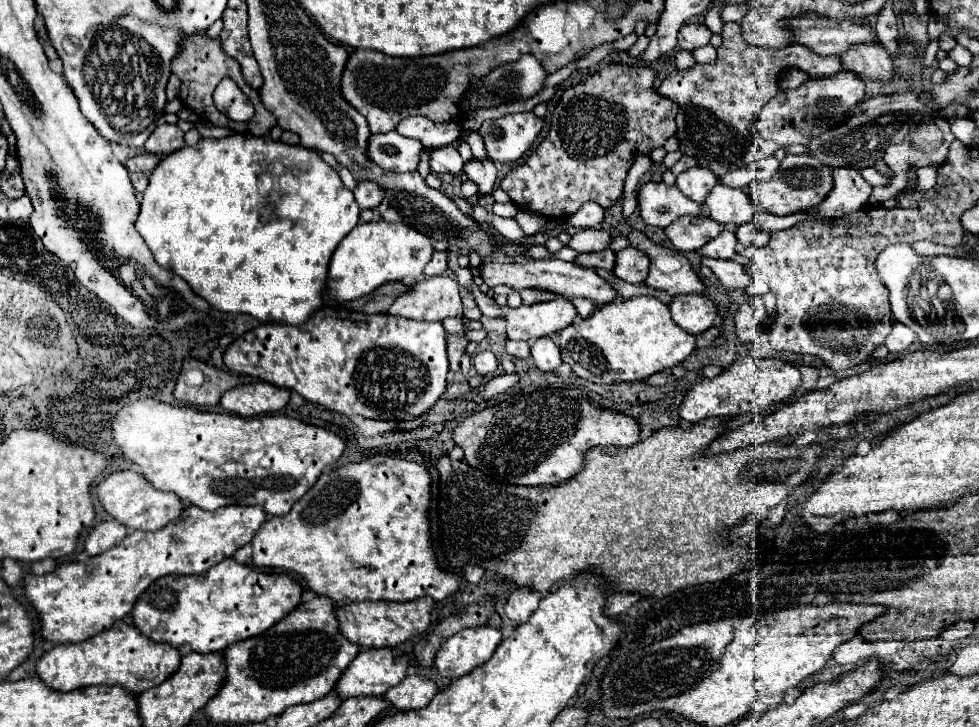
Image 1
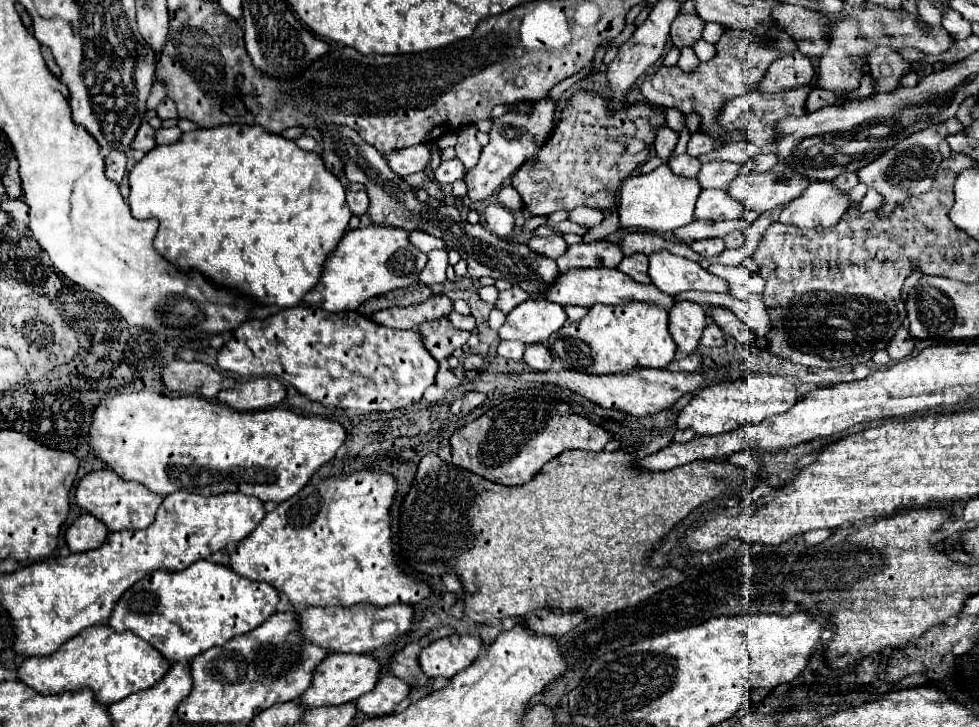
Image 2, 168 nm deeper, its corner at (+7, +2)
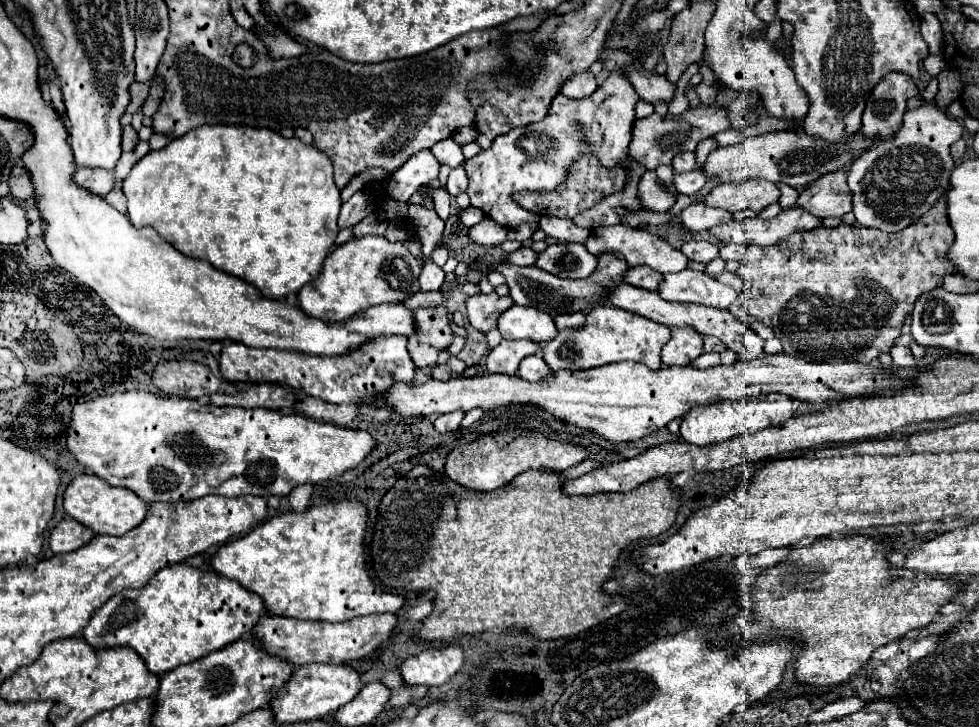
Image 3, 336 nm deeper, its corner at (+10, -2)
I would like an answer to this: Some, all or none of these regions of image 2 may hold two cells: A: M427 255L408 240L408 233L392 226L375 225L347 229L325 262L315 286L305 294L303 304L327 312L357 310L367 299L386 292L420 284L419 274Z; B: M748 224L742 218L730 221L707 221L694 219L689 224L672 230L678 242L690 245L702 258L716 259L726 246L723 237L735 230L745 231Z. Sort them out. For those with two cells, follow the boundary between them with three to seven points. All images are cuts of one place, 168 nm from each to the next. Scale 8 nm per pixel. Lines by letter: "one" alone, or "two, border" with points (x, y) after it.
A: one
B: two, border (722, 238), (696, 239), (690, 245)

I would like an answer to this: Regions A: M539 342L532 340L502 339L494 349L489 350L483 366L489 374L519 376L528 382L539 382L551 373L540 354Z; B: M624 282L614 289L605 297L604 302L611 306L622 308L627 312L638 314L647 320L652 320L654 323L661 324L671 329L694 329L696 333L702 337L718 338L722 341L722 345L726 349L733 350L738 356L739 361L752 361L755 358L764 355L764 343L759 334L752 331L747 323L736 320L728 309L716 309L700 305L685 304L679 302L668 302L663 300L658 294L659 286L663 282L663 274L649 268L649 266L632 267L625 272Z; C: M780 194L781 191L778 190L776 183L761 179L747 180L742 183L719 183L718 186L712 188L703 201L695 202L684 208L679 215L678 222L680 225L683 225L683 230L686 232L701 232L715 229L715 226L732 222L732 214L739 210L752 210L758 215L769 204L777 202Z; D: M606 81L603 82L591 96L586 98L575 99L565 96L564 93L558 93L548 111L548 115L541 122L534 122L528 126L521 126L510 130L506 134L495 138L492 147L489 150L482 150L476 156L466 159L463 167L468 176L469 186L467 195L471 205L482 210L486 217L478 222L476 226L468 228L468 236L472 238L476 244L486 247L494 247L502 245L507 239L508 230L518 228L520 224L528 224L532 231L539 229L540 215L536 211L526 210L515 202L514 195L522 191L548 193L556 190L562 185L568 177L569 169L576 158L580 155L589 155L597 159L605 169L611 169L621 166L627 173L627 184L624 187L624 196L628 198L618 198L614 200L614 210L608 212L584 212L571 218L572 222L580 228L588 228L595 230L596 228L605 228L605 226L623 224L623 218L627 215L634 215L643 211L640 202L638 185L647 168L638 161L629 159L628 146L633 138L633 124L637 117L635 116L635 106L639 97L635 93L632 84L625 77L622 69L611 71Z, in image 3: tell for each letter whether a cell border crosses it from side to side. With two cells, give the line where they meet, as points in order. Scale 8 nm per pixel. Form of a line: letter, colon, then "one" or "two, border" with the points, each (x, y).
A: two, border (539, 353), (527, 355), (519, 363), (516, 371), (517, 374)
B: two, border (625, 282), (641, 288), (656, 291)
C: two, border (702, 202), (712, 207), (726, 209), (731, 214)
D: two, border (486, 217), (490, 217), (502, 226), (509, 228)

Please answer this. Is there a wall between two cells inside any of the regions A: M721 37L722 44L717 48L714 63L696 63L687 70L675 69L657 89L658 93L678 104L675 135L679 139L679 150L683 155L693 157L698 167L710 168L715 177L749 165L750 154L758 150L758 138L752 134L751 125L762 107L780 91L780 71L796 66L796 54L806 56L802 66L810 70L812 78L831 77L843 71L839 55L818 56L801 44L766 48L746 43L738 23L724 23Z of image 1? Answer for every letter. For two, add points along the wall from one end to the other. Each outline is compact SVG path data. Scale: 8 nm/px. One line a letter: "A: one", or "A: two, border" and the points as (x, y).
A: one

